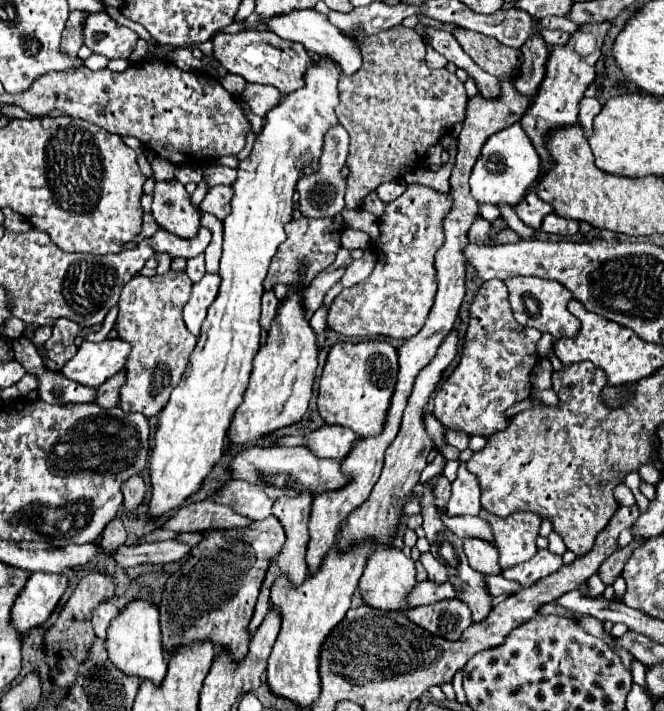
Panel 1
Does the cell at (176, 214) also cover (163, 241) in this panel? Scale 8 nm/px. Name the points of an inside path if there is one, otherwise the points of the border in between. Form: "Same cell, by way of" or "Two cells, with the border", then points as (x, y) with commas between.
Two cells, with the border (159, 229), (190, 239), (196, 236), (201, 225)

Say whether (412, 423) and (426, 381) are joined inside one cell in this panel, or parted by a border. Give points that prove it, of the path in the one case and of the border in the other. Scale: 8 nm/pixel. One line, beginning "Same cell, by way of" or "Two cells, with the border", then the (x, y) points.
Same cell, by way of (418, 402)

